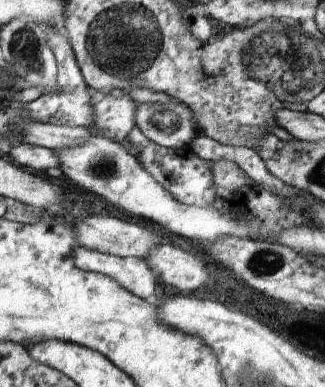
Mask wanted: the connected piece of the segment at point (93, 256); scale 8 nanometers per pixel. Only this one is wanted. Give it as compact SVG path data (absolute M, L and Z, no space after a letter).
M82 246L73 256L79 269L102 273L117 281L131 295L145 300L157 300L161 296L161 284L143 259L119 257Z

